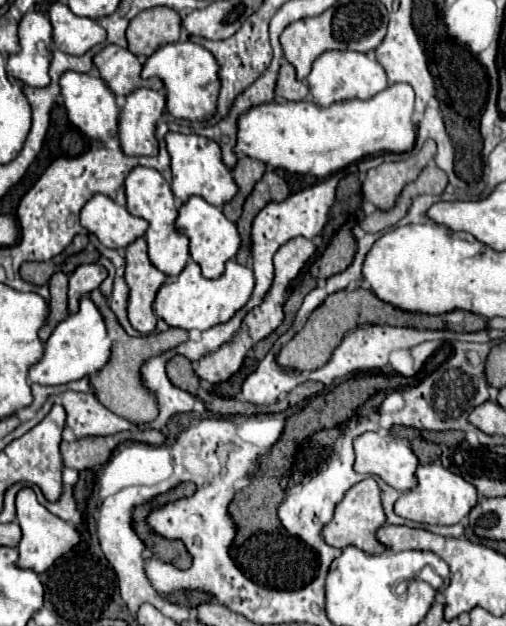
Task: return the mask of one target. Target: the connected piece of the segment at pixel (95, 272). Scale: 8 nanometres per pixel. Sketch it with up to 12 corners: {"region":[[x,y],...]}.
{"region":[[82,264],[68,284],[68,310],[78,312],[82,296],[96,290],[108,272]]}

